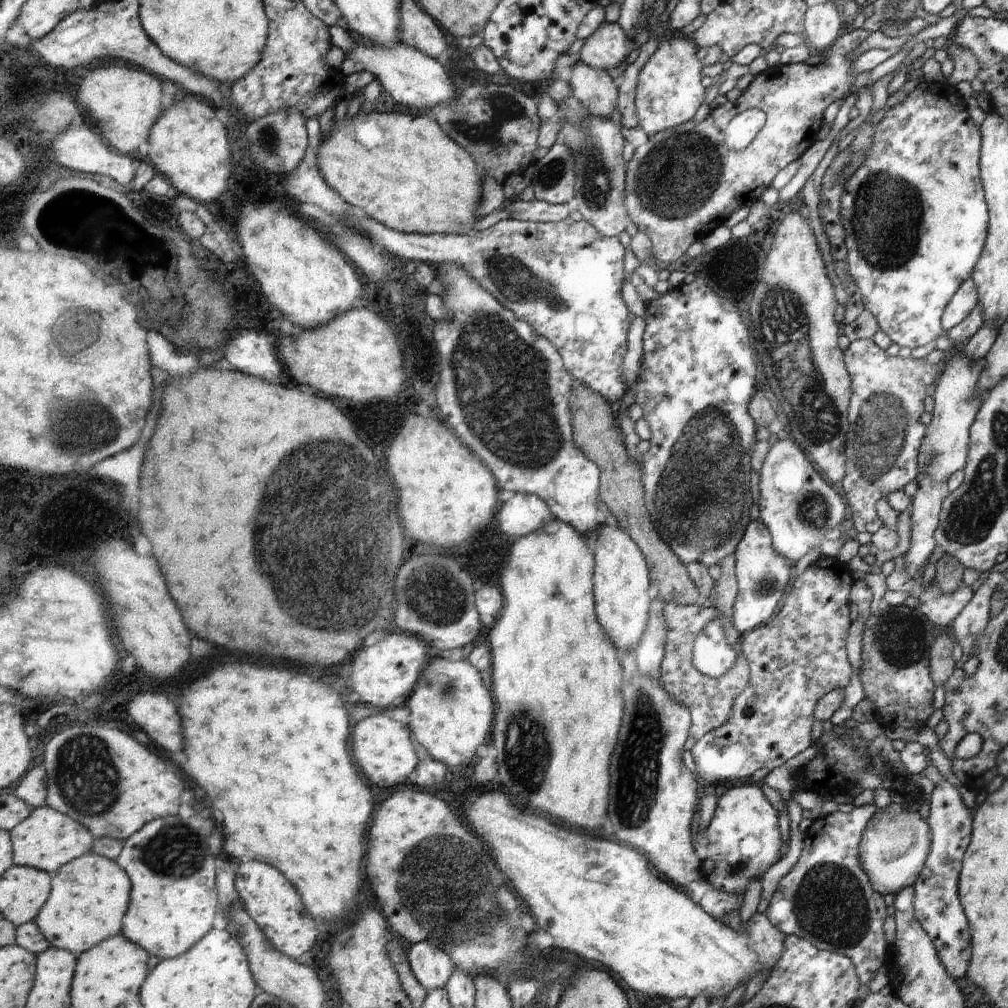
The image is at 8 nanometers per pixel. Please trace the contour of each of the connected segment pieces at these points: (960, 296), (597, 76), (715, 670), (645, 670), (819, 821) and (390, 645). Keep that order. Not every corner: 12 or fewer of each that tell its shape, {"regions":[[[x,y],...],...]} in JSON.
{"regions":[[[967,278],[944,310],[943,331],[966,320],[978,305],[975,282]],[[580,59],[564,77],[593,113],[621,121],[618,82]],[[719,616],[694,642],[694,666],[720,678],[739,658]],[[654,592],[652,616],[636,650],[639,674],[661,681],[667,602]],[[879,809],[826,811],[765,912],[852,960],[868,986],[889,944],[860,866]],[[393,632],[354,656],[354,688],[375,709],[412,696],[431,645]]]}

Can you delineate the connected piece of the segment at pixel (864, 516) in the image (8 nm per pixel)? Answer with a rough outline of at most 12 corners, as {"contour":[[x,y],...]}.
{"contour":[[851,342],[845,474],[858,533],[918,477],[944,365]]}

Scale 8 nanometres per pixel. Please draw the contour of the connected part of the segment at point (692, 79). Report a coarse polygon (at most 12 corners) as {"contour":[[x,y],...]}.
{"contour":[[671,31],[640,73],[648,134],[694,120],[704,102],[691,35]]}

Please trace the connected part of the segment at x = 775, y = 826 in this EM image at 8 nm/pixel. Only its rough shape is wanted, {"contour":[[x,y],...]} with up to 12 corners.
{"contour":[[751,781],[721,789],[708,885],[742,897],[780,860],[778,814]]}

